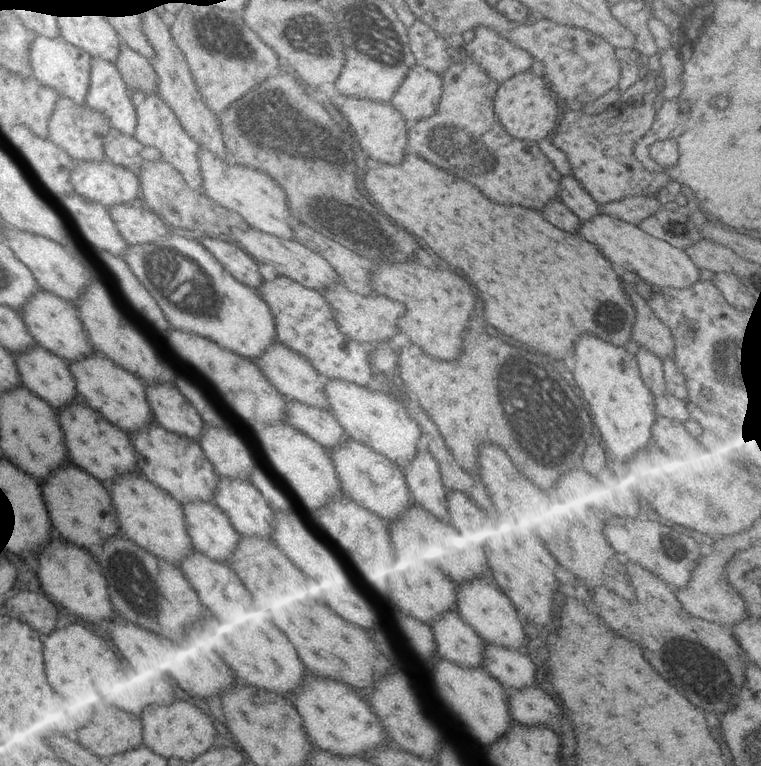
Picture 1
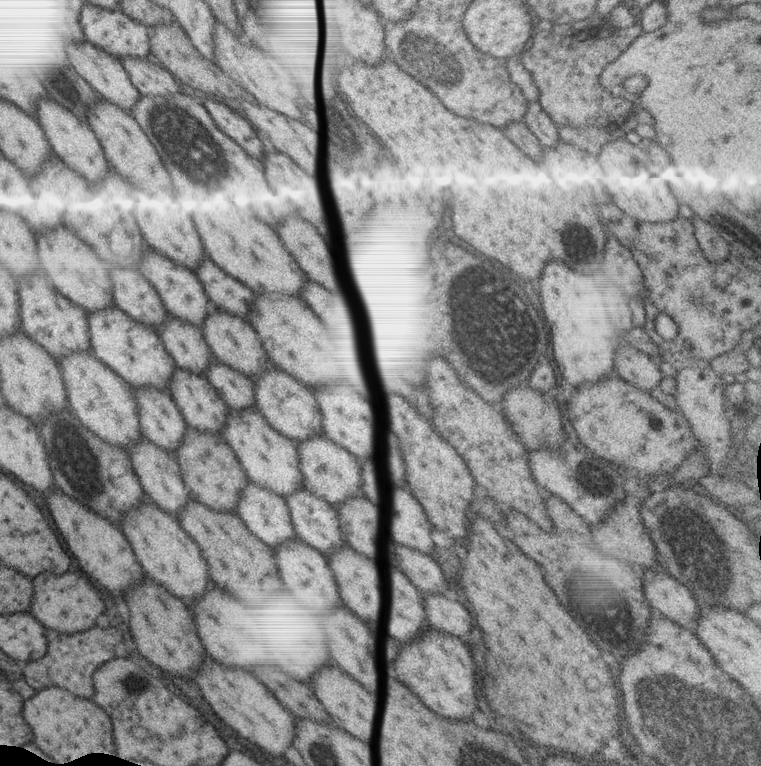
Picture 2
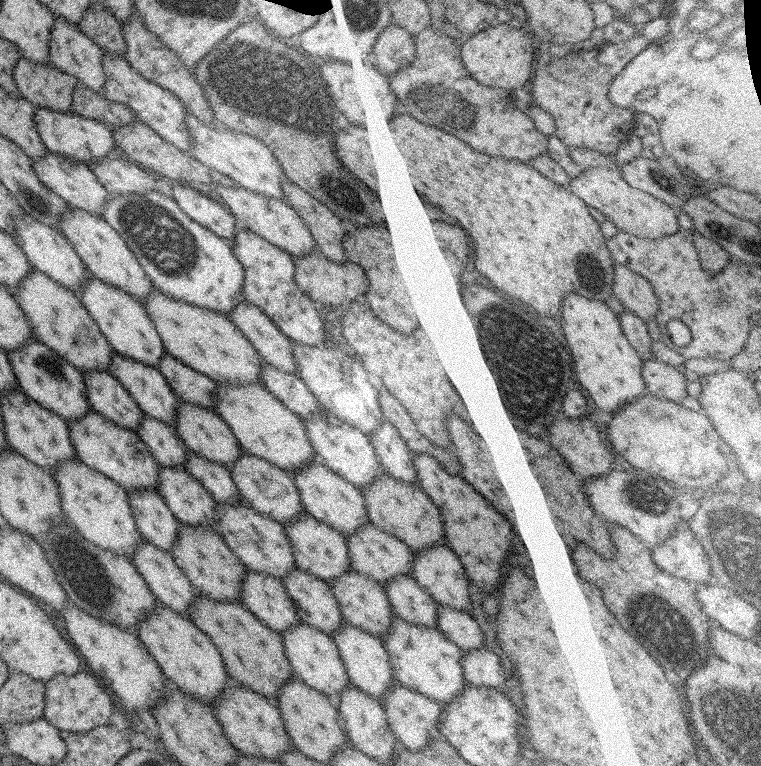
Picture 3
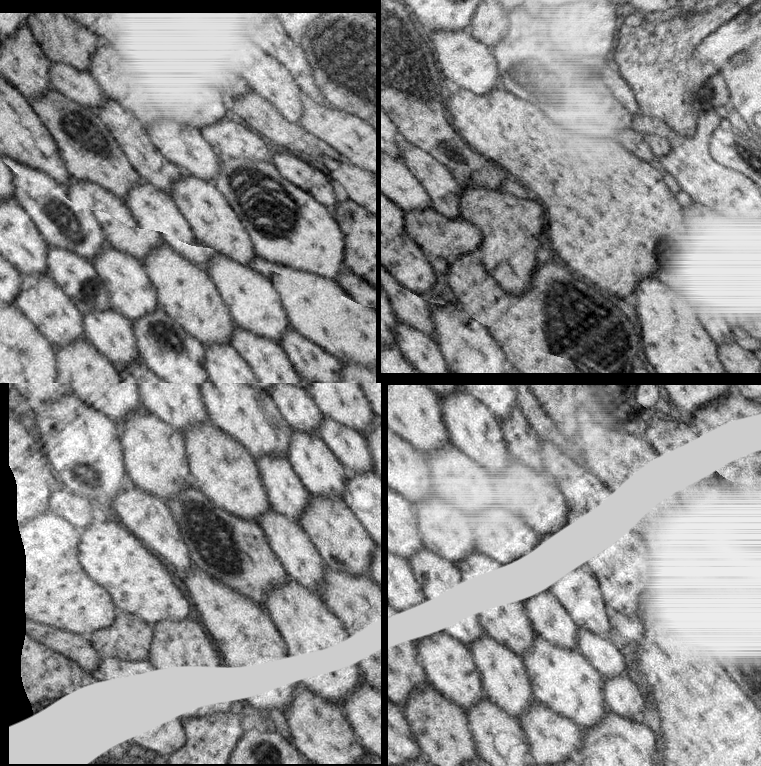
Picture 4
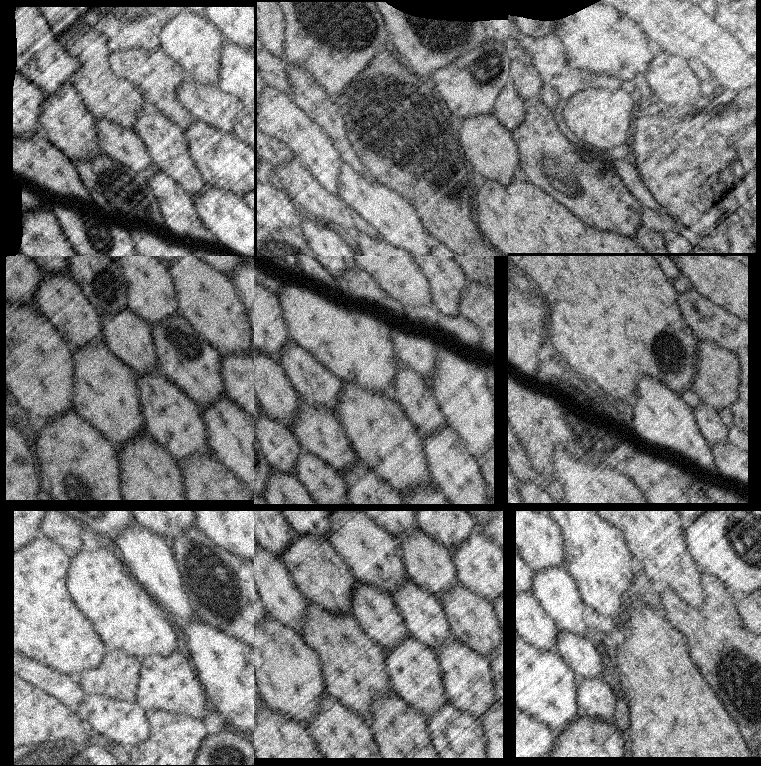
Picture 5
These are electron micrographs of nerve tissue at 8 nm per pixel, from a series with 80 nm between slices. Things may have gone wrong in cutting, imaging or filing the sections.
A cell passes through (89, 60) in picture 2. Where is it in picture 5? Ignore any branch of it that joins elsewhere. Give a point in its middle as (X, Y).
(225, 216)

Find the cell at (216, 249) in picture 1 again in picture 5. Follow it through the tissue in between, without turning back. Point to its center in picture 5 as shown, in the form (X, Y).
(324, 243)

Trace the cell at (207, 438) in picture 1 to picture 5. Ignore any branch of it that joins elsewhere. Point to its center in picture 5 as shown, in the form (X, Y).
(280, 449)

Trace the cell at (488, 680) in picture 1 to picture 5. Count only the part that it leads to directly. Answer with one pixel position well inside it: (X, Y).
(539, 683)

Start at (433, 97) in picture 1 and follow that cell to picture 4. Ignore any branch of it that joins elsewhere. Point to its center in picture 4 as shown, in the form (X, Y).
(489, 25)

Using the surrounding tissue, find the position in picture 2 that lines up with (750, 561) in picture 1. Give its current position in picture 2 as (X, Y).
(666, 502)

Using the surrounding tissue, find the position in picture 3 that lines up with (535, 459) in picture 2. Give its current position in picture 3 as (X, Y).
(580, 480)

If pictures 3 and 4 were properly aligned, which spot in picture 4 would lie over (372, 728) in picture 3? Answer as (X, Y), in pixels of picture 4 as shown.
(496, 731)

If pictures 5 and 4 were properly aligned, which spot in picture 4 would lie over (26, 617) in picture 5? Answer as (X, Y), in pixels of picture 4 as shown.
(35, 586)

